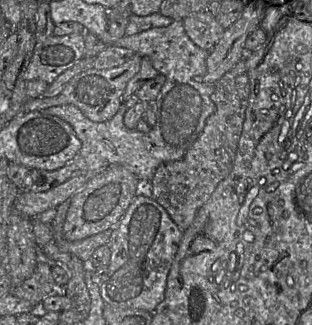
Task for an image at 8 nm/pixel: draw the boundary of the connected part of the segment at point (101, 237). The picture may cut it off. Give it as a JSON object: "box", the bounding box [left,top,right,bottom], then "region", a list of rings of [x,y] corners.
{"box":[51,200,112,263],"region":[[[65,200],[56,207],[56,216],[51,222],[54,239],[60,250],[71,253],[88,263],[98,247],[109,243],[112,229],[104,230],[78,241],[67,240],[63,234],[63,226],[69,206],[70,200]]]}

